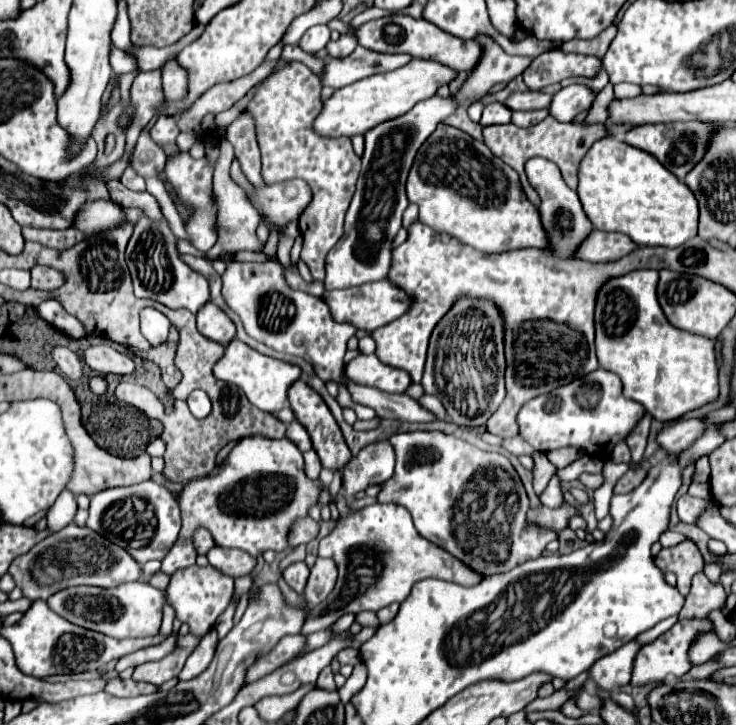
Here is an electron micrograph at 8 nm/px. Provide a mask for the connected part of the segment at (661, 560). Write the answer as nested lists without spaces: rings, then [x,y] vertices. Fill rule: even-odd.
[[[685,540],[670,548],[660,549],[660,553],[654,557],[654,563],[664,573],[674,573],[676,575],[676,579],[678,579],[676,585],[678,585],[678,591],[682,595],[688,595],[692,577],[696,573],[700,573],[702,567],[704,567],[702,553],[690,540]]]

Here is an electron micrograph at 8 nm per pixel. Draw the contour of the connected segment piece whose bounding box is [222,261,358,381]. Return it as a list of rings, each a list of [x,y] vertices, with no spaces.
[[[278,261],[230,263],[222,275],[222,297],[226,305],[240,317],[250,337],[280,353],[306,359],[322,381],[340,379],[346,343],[356,335],[358,329],[352,323],[338,323],[322,297],[292,289],[286,283],[284,267]]]

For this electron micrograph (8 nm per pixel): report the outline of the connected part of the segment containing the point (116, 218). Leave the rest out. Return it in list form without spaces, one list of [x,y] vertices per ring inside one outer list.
[[[94,199],[86,201],[74,217],[74,229],[84,235],[98,235],[110,229],[120,227],[126,221],[124,209],[112,199]]]

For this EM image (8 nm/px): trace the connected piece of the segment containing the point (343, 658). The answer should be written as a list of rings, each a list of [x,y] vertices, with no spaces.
[[[346,647],[346,649],[342,649],[340,653],[336,653],[334,659],[336,659],[340,665],[346,665],[346,663],[356,665],[356,663],[360,663],[360,655],[358,655],[358,651],[352,649],[352,647]]]

